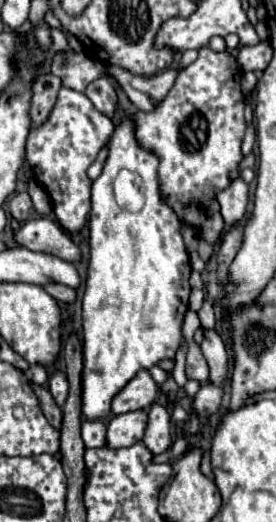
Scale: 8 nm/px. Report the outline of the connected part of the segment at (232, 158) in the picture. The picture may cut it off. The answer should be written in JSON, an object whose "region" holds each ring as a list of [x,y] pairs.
{"region":[[[201,48],[197,60],[195,60],[193,64],[189,64],[189,66],[177,76],[175,86],[171,88],[171,92],[167,94],[167,98],[165,98],[153,112],[135,112],[135,114],[133,114],[133,118],[135,118],[135,122],[137,122],[137,140],[143,144],[143,148],[155,152],[155,154],[159,156],[159,160],[161,160],[161,164],[159,164],[161,192],[169,196],[169,204],[173,206],[173,210],[177,212],[177,216],[179,216],[185,224],[193,226],[193,228],[195,228],[207,242],[211,242],[211,244],[215,244],[215,242],[219,240],[219,234],[223,232],[223,218],[221,218],[221,214],[219,214],[219,204],[217,204],[215,196],[217,196],[219,190],[227,188],[233,178],[239,176],[237,166],[239,166],[239,162],[241,162],[241,142],[243,142],[243,134],[245,134],[245,128],[247,128],[247,126],[245,126],[245,120],[243,120],[243,108],[245,108],[245,104],[243,104],[243,92],[241,92],[241,84],[239,84],[239,82],[241,82],[241,68],[239,68],[239,64],[237,64],[237,58],[235,58],[231,52],[227,52],[227,50],[225,50],[225,52],[213,52],[211,48]]]}

